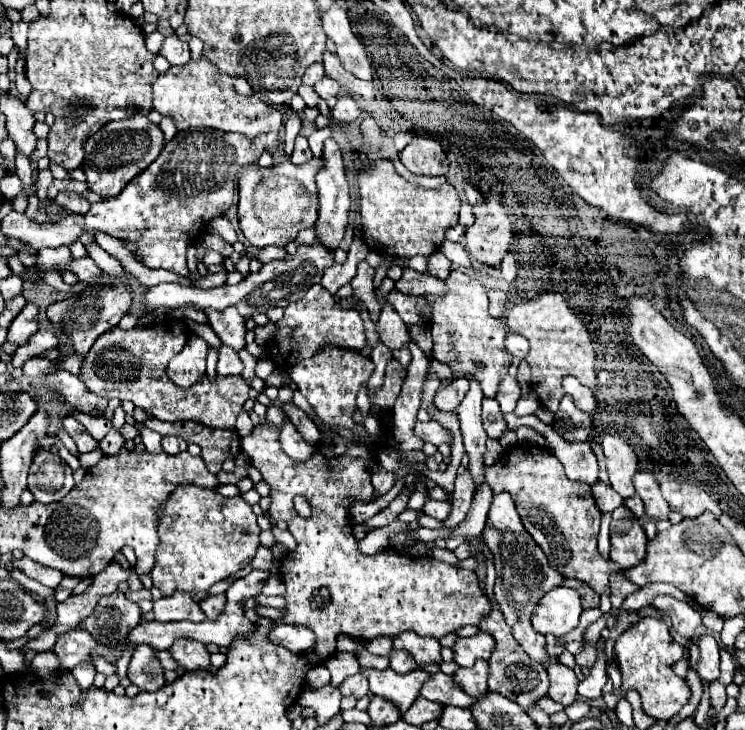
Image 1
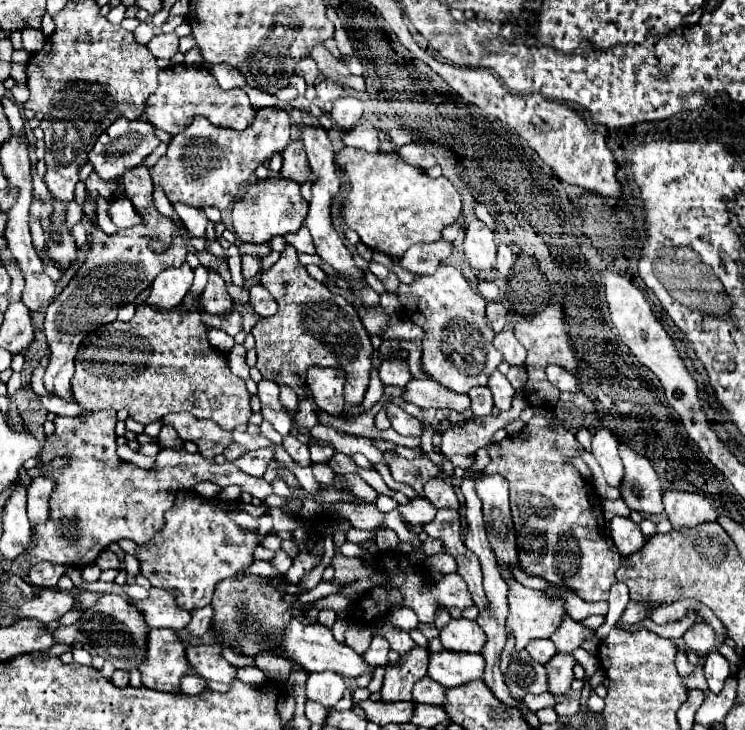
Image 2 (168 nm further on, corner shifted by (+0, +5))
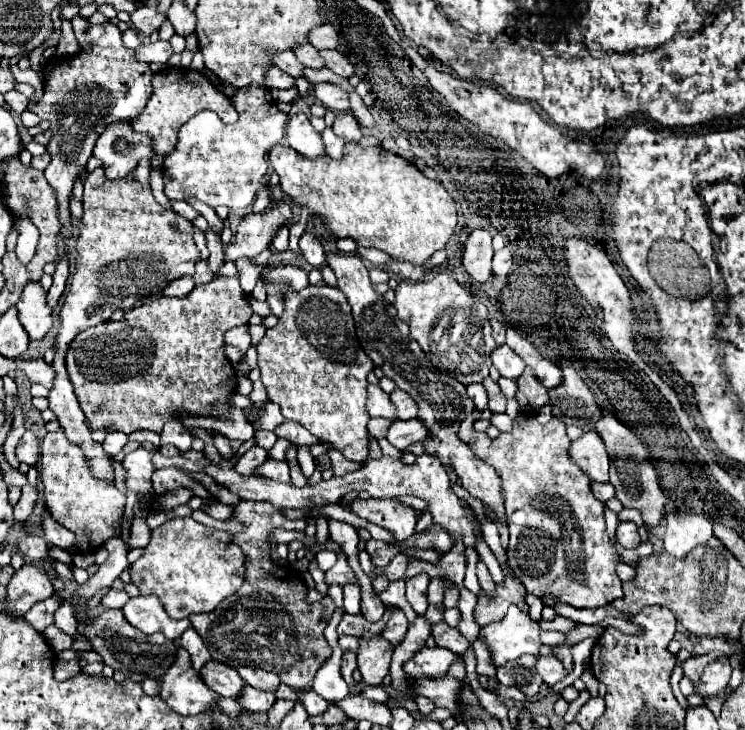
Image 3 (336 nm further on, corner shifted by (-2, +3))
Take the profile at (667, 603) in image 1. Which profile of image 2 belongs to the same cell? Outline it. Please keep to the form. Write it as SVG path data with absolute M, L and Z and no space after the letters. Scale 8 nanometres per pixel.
M697 622L683 634L683 642L689 650L703 656L703 654L709 654L711 650L715 650L715 632L709 624Z

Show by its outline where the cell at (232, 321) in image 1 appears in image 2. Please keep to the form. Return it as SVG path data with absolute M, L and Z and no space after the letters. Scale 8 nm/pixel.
M209 268L209 282L207 282L205 290L203 290L201 304L211 314L219 314L219 312L231 310L233 302L231 302L231 296L227 292L225 280L219 276L219 272L215 268Z

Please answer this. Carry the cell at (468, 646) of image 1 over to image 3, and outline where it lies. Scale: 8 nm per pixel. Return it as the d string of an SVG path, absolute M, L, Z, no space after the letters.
M439 622L437 626L433 626L431 634L439 648L455 650L457 654L465 654L467 648L471 646L471 642L457 628L451 628L447 622Z

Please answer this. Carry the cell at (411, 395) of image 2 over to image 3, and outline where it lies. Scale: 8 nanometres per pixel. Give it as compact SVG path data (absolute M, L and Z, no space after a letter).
M395 388L395 390L391 392L391 402L397 406L397 414L399 414L401 420L415 418L419 406L417 406L417 402L411 398L411 394L407 394L407 392Z

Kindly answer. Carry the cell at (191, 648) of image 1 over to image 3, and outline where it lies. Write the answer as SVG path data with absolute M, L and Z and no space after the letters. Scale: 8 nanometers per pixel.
M209 660L203 668L201 668L201 678L207 686L211 686L213 692L221 694L221 696L229 696L235 698L241 688L245 686L243 678L239 678L239 672L227 664Z

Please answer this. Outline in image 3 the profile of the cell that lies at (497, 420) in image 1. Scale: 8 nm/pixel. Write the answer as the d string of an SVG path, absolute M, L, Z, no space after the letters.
M471 384L471 386L467 386L467 394L469 394L469 398L473 400L473 404L475 404L475 408L479 412L483 412L487 408L489 400L487 400L487 390L485 390L483 384Z

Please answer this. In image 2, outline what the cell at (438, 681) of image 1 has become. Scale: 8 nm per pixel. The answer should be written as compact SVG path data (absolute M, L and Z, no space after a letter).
M425 676L423 680L419 680L413 686L413 700L421 702L421 704L443 704L445 688L441 688L441 684L437 684L429 676Z

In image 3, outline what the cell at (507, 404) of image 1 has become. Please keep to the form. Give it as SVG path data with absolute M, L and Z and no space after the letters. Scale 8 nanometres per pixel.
M489 376L483 380L485 388L487 388L487 394L489 394L489 410L495 414L495 412L505 412L507 408L507 398L505 394L501 392L499 384L495 380L491 380Z

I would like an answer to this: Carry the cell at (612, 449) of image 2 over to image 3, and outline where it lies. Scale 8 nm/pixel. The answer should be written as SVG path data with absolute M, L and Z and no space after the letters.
M589 430L571 444L571 458L579 462L595 482L609 482L609 454L603 446L603 438Z

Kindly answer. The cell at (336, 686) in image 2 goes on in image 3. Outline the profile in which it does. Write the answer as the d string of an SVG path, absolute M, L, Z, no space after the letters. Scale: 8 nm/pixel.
M337 610L337 612L333 614L331 622L329 622L327 628L325 628L325 638L327 638L329 646L333 648L333 654L331 654L331 658L317 670L315 682L313 682L313 690L315 690L319 696L323 696L329 704L337 704L339 700L343 700L343 698L349 694L349 688L347 688L347 684L345 684L345 680L343 680L343 676L341 676L341 666L339 666L339 662L341 662L343 650L341 650L341 646L337 644L339 634L337 634L337 630L335 630L337 624L339 624L339 620L341 620L341 616L343 616L343 614Z

